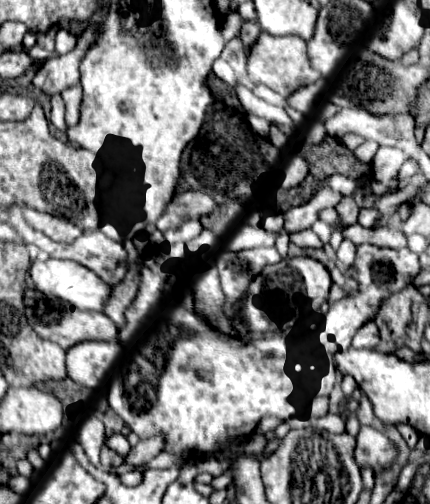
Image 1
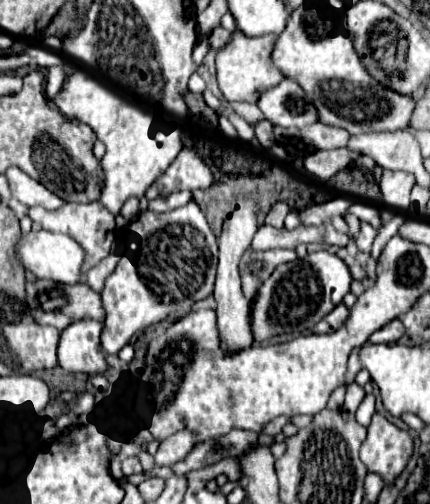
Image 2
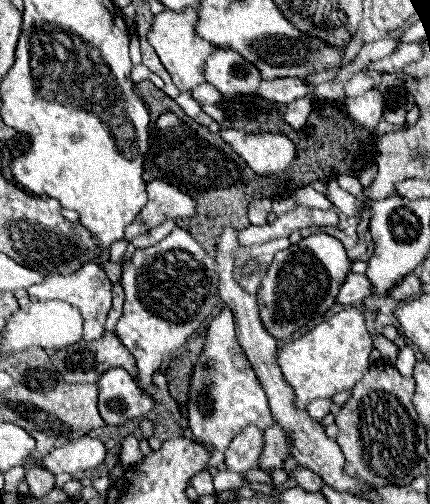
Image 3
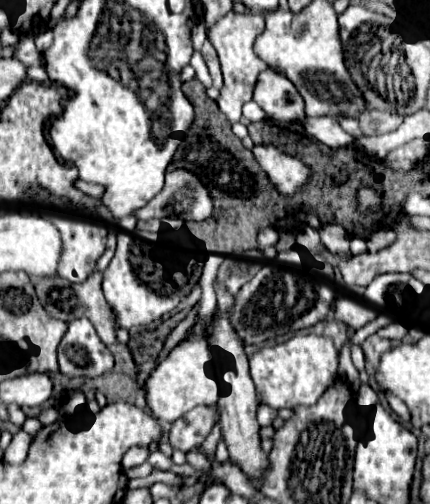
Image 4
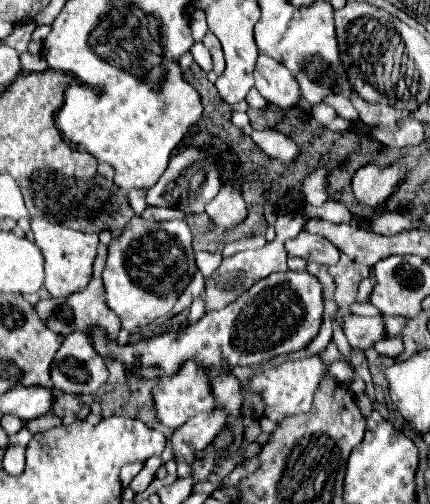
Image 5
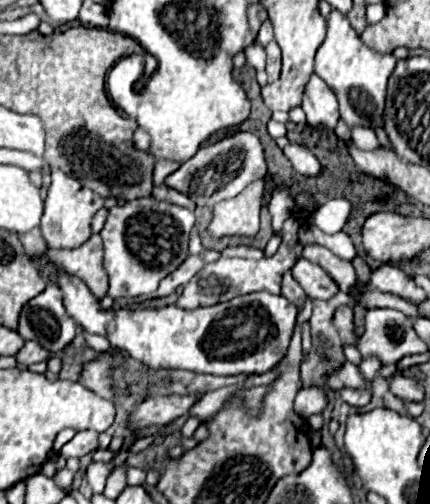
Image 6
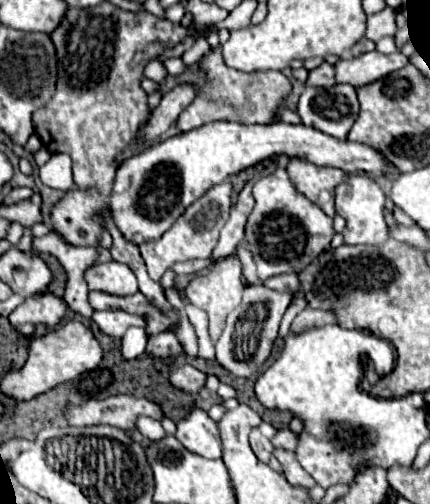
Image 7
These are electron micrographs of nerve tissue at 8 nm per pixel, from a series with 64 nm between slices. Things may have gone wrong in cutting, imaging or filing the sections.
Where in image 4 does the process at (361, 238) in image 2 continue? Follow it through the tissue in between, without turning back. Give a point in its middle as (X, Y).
(334, 236)

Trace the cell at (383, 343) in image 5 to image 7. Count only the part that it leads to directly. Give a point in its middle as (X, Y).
(15, 195)

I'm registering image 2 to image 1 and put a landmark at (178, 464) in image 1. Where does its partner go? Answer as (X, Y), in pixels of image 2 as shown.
(195, 468)

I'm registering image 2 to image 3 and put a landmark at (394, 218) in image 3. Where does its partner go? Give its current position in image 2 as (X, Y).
(403, 259)

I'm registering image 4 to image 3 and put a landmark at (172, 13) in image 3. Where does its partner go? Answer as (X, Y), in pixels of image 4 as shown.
(247, 23)

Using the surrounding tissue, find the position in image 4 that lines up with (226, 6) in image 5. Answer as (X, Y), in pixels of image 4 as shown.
(222, 18)

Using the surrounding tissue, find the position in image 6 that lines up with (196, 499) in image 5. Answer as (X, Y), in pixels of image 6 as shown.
(122, 482)

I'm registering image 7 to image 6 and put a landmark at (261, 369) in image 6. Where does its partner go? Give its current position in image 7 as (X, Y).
(118, 172)

